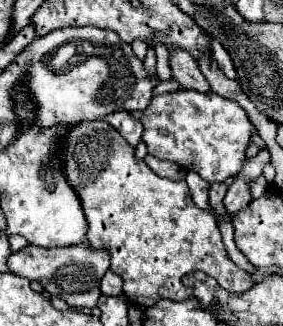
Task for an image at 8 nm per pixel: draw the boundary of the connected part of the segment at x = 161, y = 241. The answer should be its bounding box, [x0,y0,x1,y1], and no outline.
[64,121,252,307]

